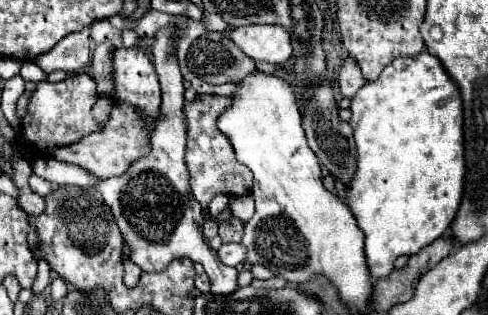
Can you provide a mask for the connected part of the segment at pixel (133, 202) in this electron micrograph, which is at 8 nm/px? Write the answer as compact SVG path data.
M173 25L163 27L161 31L157 31L155 41L151 45L153 57L155 57L155 69L159 75L159 83L161 83L161 93L163 93L163 103L161 103L161 115L163 119L157 121L153 137L151 137L151 157L143 157L139 161L135 161L123 175L119 177L111 177L99 183L99 193L103 195L105 203L109 205L113 219L117 223L117 227L121 229L125 243L131 245L131 261L135 261L135 265L139 265L143 271L163 271L167 269L167 265L177 259L177 257L189 257L191 261L197 261L205 267L205 273L211 279L211 293L213 295L231 295L235 289L239 289L237 285L237 271L235 267L225 267L219 259L217 259L217 251L213 251L209 247L209 241L203 235L203 209L201 205L195 201L193 193L189 191L189 173L187 173L187 165L185 165L185 115L183 115L183 77L179 71L179 63L177 63L177 55L169 45L169 37L173 35Z

